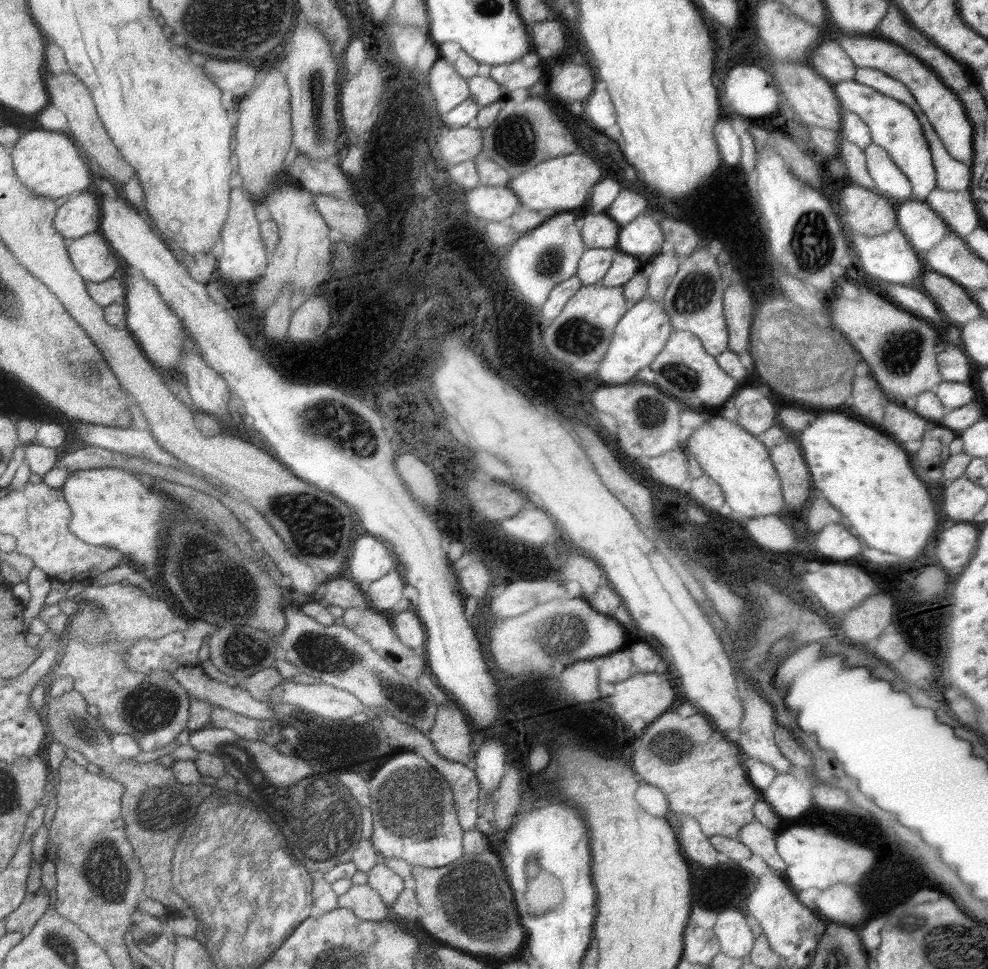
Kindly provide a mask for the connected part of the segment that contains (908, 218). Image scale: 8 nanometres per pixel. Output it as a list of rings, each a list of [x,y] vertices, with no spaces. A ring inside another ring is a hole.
[[[919,200],[899,202],[897,208],[897,228],[905,234],[907,242],[915,248],[915,252],[927,252],[933,244],[937,244],[947,232],[945,220],[931,210],[929,204]]]

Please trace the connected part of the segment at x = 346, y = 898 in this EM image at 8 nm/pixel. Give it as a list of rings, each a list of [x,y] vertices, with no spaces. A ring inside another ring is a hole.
[[[351,886],[337,898],[337,908],[351,910],[361,922],[381,922],[387,916],[387,906],[381,902],[377,890],[365,886]]]

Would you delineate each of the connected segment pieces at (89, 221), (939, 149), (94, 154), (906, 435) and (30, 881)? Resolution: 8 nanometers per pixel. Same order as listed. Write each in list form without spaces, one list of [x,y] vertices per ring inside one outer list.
[[[91,188],[57,208],[55,218],[53,218],[53,228],[63,238],[77,240],[85,234],[99,232],[101,216],[103,214],[101,214],[101,206],[97,202],[97,192]]]
[[[855,68],[853,80],[859,82],[859,84],[863,84],[863,86],[869,86],[869,88],[877,90],[879,94],[885,94],[885,96],[889,96],[889,98],[895,98],[897,102],[909,106],[909,108],[915,112],[915,116],[917,116],[917,120],[919,120],[919,124],[921,124],[921,128],[923,128],[923,136],[925,136],[925,140],[927,140],[927,144],[929,144],[929,152],[931,152],[931,160],[933,160],[933,168],[935,168],[935,184],[937,184],[937,188],[941,188],[941,190],[945,190],[945,192],[969,190],[969,184],[971,184],[971,168],[965,166],[963,162],[951,158],[949,152],[945,152],[945,146],[943,146],[943,142],[939,140],[935,128],[929,124],[925,112],[921,110],[921,106],[917,104],[917,100],[913,98],[913,94],[909,92],[909,88],[903,86],[903,82],[897,82],[897,80],[889,78],[887,74],[879,72],[879,70],[873,70],[873,68]]]
[[[45,72],[45,90],[49,94],[49,104],[53,104],[57,110],[61,110],[67,118],[67,126],[71,130],[71,136],[75,138],[73,142],[79,146],[81,154],[87,156],[89,160],[97,162],[99,168],[105,172],[105,178],[119,182],[119,184],[127,184],[131,178],[135,176],[135,170],[123,160],[123,156],[119,154],[117,146],[113,144],[113,140],[109,138],[107,130],[103,128],[103,122],[97,116],[91,92],[87,90],[87,86],[83,86],[83,82],[79,78],[75,78],[73,74],[55,74],[55,72]]]
[[[887,402],[883,412],[883,424],[879,424],[877,428],[885,430],[885,434],[889,434],[895,442],[905,444],[909,440],[921,440],[923,432],[931,426],[935,426],[935,422],[925,422],[915,412]]]
[[[33,860],[31,870],[27,876],[27,894],[25,900],[19,904],[19,908],[9,914],[5,920],[5,932],[17,932],[23,934],[23,938],[33,930],[37,920],[49,910],[49,894],[41,886],[41,866]]]

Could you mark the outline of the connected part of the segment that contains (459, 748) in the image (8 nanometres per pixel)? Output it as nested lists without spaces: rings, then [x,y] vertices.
[[[451,698],[447,700],[447,706],[437,704],[435,724],[427,738],[433,742],[433,748],[441,758],[469,766],[473,758],[471,736],[475,734],[471,734],[467,716],[461,714],[461,708]]]

